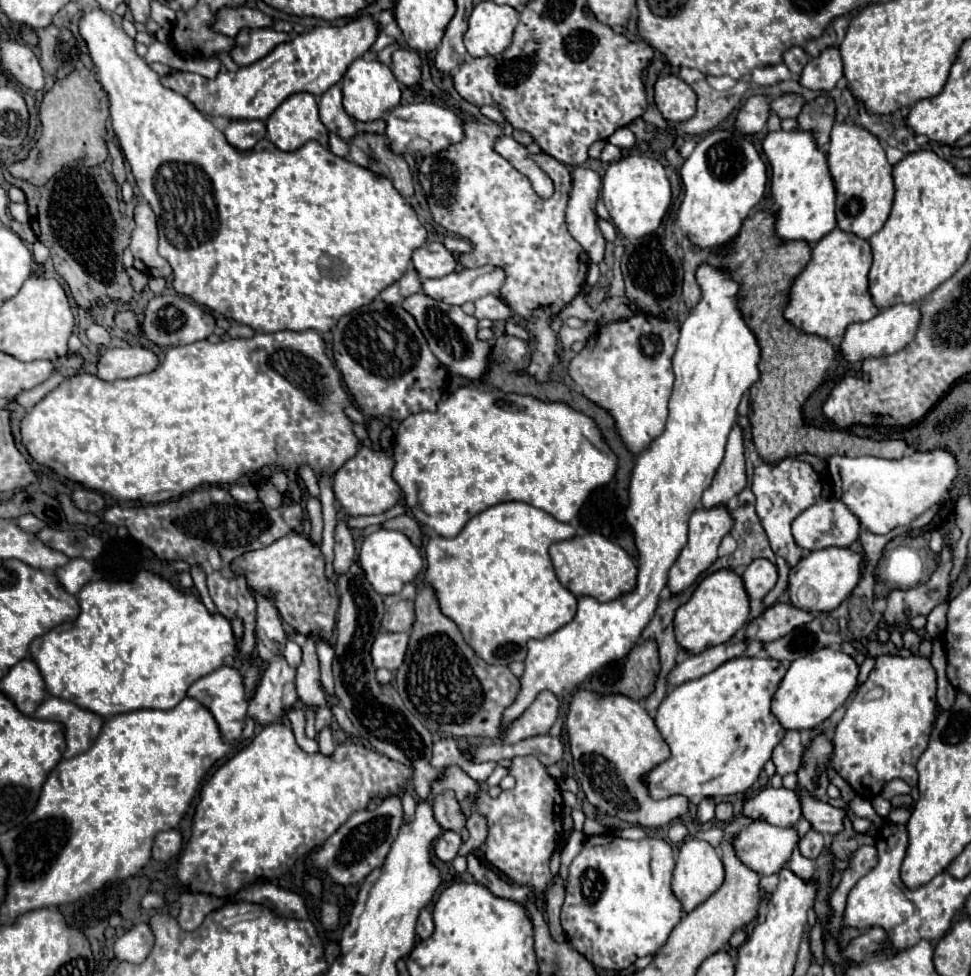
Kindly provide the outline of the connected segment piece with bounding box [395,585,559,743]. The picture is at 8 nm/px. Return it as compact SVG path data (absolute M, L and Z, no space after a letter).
M429 585L417 593L415 623L403 665L397 669L395 683L405 707L421 719L429 731L439 731L451 737L517 743L527 737L549 733L559 711L557 697L551 691L541 691L521 717L503 727L503 711L515 699L509 691L519 689L519 677L515 677L509 667L493 667L483 659L477 659L473 649L463 641L459 627L441 613Z

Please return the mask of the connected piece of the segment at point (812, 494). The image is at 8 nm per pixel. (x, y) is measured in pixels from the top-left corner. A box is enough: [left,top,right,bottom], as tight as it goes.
[751,457,821,605]

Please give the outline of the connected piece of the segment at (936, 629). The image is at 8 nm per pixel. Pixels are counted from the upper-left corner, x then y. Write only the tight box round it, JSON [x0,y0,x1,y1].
[927,601,949,639]

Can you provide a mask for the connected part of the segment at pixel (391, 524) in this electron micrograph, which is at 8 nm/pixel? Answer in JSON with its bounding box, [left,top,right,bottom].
[381,515,421,545]

